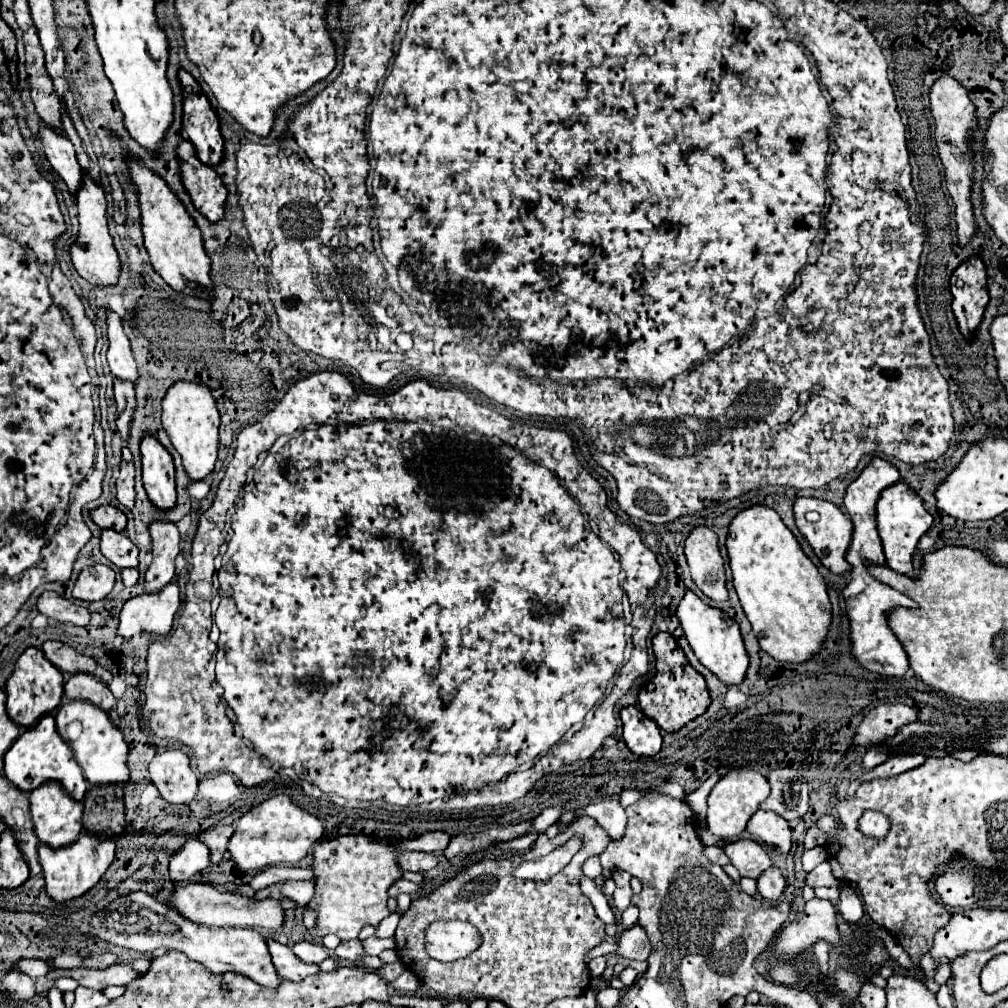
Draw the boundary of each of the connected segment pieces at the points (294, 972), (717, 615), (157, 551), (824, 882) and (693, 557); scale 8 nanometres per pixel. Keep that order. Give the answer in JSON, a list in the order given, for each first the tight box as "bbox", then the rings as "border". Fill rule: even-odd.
[{"bbox":[267,939,319,981],"border":[[[273,939],[267,941],[271,957],[273,957],[273,965],[277,969],[277,975],[281,979],[291,979],[291,981],[303,981],[307,975],[313,975],[319,971],[317,965],[309,965],[303,963],[287,945],[281,945]]]},{"bbox":[677,589,749,685],"border":[[[685,589],[685,595],[677,605],[677,617],[679,617],[679,623],[681,623],[683,631],[685,631],[685,637],[687,637],[689,645],[691,645],[693,653],[697,655],[697,659],[711,673],[715,673],[721,681],[725,681],[725,685],[741,683],[743,677],[745,677],[747,665],[749,665],[749,657],[747,657],[745,647],[743,647],[739,625],[729,615],[725,615],[721,609],[703,603],[689,589]]]},{"bbox":[145,521,181,593],"border":[[[153,521],[149,531],[153,539],[153,561],[145,573],[145,591],[153,593],[175,577],[175,557],[181,551],[181,535],[171,521]]]},{"bbox":[807,861,839,887],"border":[[[823,861],[823,863],[819,863],[811,873],[807,873],[807,885],[809,887],[839,887],[839,879],[835,879],[833,877],[833,873],[831,873],[831,865],[829,865],[829,861]]]},{"bbox":[685,527,727,601],"border":[[[695,527],[685,541],[685,557],[695,585],[713,601],[727,601],[725,567],[717,547],[717,535],[705,527]]]}]

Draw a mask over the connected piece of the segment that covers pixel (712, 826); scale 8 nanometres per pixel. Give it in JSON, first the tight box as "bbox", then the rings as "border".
{"bbox":[707,769,769,841],"border":[[[753,769],[729,771],[709,793],[709,799],[707,799],[707,805],[709,805],[709,809],[707,809],[707,829],[713,835],[717,835],[725,841],[739,837],[745,831],[745,825],[751,819],[751,815],[759,809],[759,803],[765,801],[767,795],[769,795],[769,783],[761,773],[757,773]]]}

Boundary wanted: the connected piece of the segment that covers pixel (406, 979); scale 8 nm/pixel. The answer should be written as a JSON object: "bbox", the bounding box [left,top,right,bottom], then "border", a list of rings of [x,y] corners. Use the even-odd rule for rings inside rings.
{"bbox":[391,969,420,994],"border":[[[405,969],[401,976],[391,983],[395,989],[399,989],[403,994],[411,994],[420,987],[419,978],[409,969]]]}

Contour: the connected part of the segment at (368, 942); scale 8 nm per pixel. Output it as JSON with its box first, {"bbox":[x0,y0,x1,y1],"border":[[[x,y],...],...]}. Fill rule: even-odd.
{"bbox":[363,937,395,955],"border":[[[369,937],[363,941],[363,947],[367,951],[367,955],[379,955],[381,951],[385,949],[395,949],[395,939],[393,937],[387,937],[387,939],[381,939],[381,937]]]}

